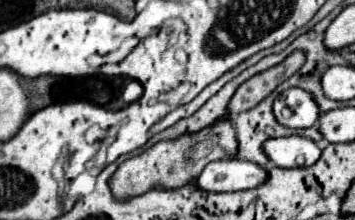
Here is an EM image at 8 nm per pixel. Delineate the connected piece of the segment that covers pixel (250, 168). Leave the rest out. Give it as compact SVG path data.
M244 159L212 161L198 177L198 185L204 191L242 191L260 187L268 177L266 169Z

